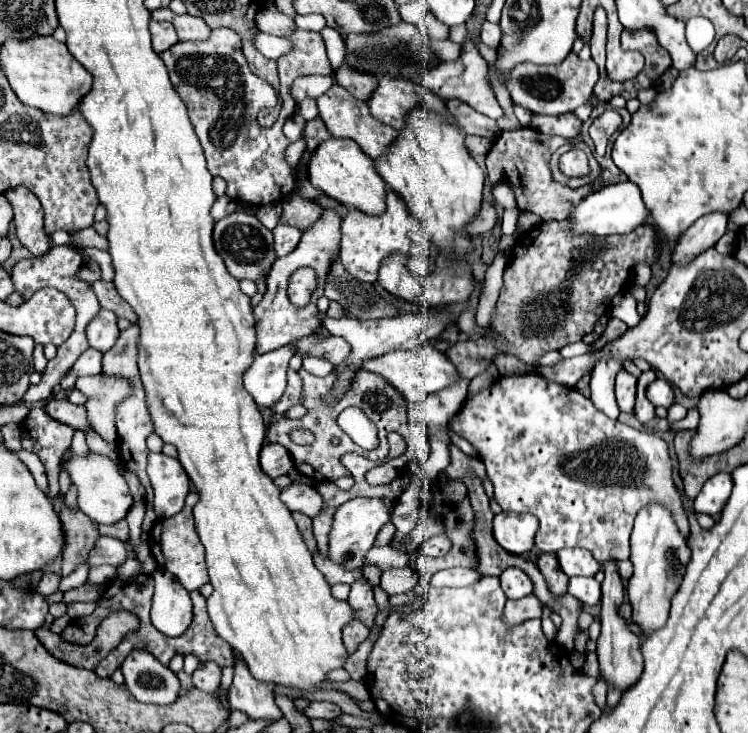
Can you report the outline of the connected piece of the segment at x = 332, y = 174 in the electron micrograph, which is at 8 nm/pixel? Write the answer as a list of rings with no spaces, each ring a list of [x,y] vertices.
[[[327,139],[323,141],[309,161],[309,181],[313,187],[321,189],[327,197],[343,203],[353,205],[371,215],[379,215],[385,211],[385,181],[373,167],[373,159],[361,153],[361,147],[349,139]]]

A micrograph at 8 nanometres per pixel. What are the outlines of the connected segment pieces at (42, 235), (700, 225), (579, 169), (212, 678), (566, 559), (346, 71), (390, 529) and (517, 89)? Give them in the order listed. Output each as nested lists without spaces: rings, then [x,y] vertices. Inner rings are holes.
[[[13,187],[5,191],[7,201],[13,207],[13,221],[19,241],[33,253],[41,255],[51,249],[49,235],[41,229],[41,205],[33,193],[25,187]]]
[[[707,213],[697,223],[691,225],[691,229],[685,231],[685,237],[681,237],[681,245],[677,247],[677,257],[673,257],[673,263],[685,261],[685,257],[693,257],[693,253],[701,253],[709,247],[713,247],[727,231],[727,215],[725,213]]]
[[[577,147],[569,149],[567,153],[563,153],[559,157],[559,169],[567,177],[589,177],[589,173],[591,173],[591,167],[587,163],[585,153]]]
[[[205,661],[199,663],[199,667],[193,671],[193,685],[201,691],[213,693],[219,689],[219,683],[221,683],[221,667],[217,663]]]
[[[565,547],[565,549],[559,549],[555,555],[557,555],[561,571],[567,577],[575,577],[575,575],[593,577],[601,569],[601,565],[595,561],[595,557],[583,547]]]
[[[343,63],[337,69],[337,73],[333,75],[333,79],[335,79],[335,83],[343,85],[355,99],[361,99],[361,101],[367,101],[369,93],[373,91],[373,85],[377,85],[375,75],[357,71],[357,69],[349,67],[347,63]]]
[[[389,521],[389,523],[385,523],[383,527],[381,527],[381,531],[377,533],[377,539],[375,539],[375,545],[377,547],[383,547],[383,545],[387,545],[391,539],[393,539],[393,533],[395,533],[395,525]]]
[[[569,53],[569,57],[561,65],[517,65],[509,73],[507,89],[511,93],[511,99],[531,113],[563,115],[563,113],[571,113],[573,109],[589,101],[597,79],[599,79],[599,71],[593,59],[581,61],[575,53]]]

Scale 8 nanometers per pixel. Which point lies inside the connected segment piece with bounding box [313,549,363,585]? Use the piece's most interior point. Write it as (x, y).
(334, 574)

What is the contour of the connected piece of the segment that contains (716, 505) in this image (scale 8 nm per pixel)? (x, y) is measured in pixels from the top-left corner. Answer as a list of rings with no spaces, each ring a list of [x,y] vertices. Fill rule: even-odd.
[[[717,473],[703,485],[701,493],[695,499],[695,511],[707,513],[707,515],[719,515],[731,495],[731,475],[729,473]]]

